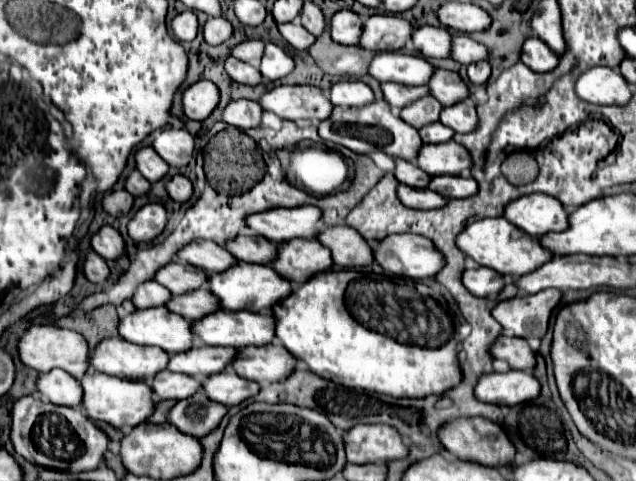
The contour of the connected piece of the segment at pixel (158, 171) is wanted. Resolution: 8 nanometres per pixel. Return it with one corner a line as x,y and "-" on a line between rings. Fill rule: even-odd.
152,147
138,149
138,153
136,153
136,165
138,165
138,171
150,183
156,183
156,181
164,179
168,175
168,171
170,171
170,165

